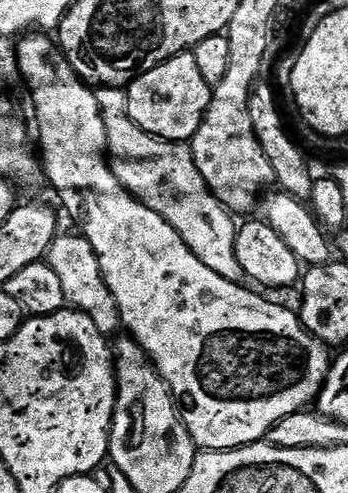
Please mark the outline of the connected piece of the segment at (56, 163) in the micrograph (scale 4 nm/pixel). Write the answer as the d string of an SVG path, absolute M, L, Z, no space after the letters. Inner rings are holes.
M26 33L20 36L18 43L21 44L17 47L17 67L21 70L21 75L25 78L30 93L33 94L33 109L37 113L35 139L39 144L39 158L43 164L44 178L57 190L57 195L61 198L66 213L77 222L76 230L91 243L92 249L98 255L103 279L110 289L111 297L114 298L120 315L120 326L125 331L129 330L126 332L149 356L153 366L157 368L161 378L173 392L173 398L181 412L181 419L185 422L189 436L193 438L193 442L197 444L198 448L207 451L233 451L237 447L248 447L250 443L262 442L268 436L269 430L279 421L283 421L283 417L291 417L291 413L306 410L316 400L317 394L321 392L321 387L325 383L325 378L329 375L330 348L319 342L302 325L301 316L294 308L292 311L291 308L284 307L281 303L272 303L271 300L256 295L256 293L261 294L256 290L241 283L227 281L227 277L219 277L219 273L207 269L207 265L203 265L203 261L199 261L199 257L195 257L195 253L191 253L191 249L187 249L187 241L183 241L183 237L179 237L179 233L175 233L173 226L167 221L163 221L163 217L159 217L159 213L155 213L147 205L143 205L121 184L119 177L115 177L109 158L107 125L103 125L103 113L99 113L97 92L84 79L78 77L65 54L61 52L60 46L45 33Z

